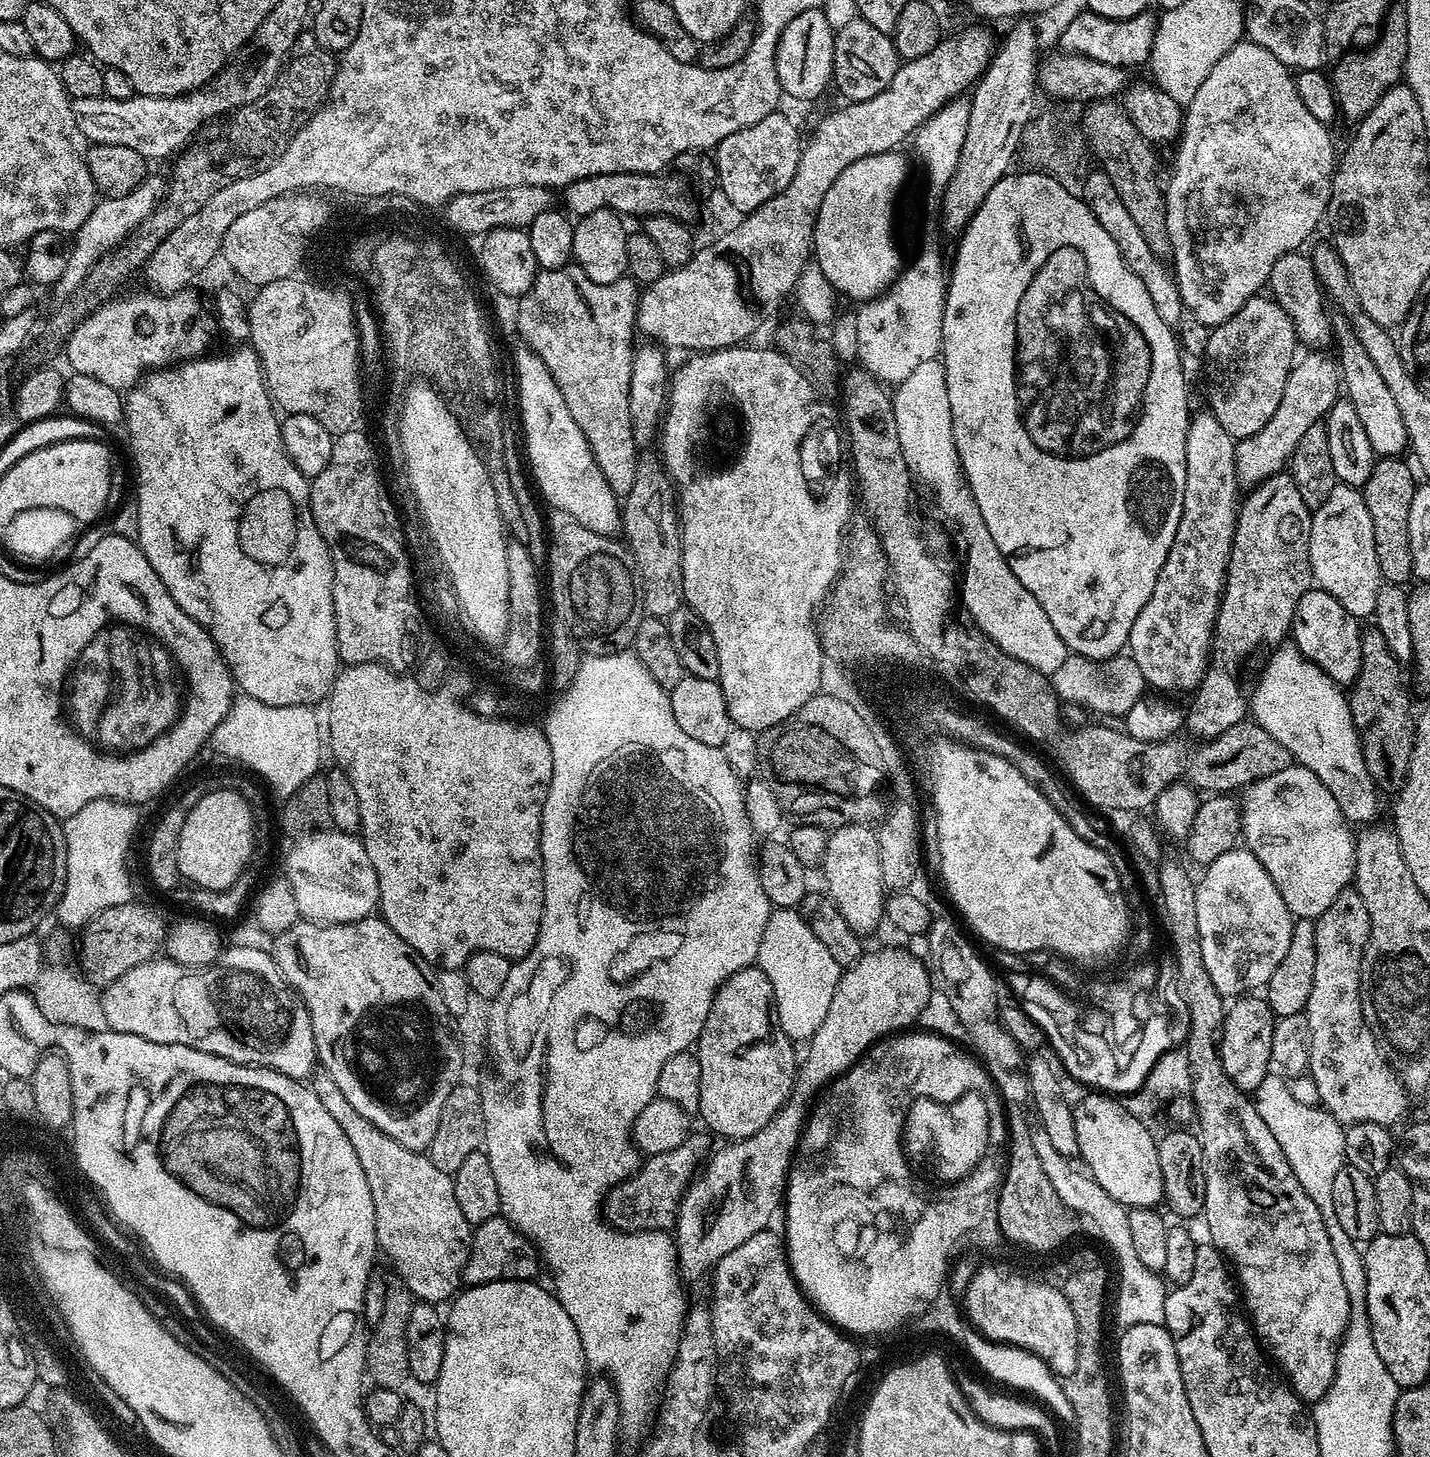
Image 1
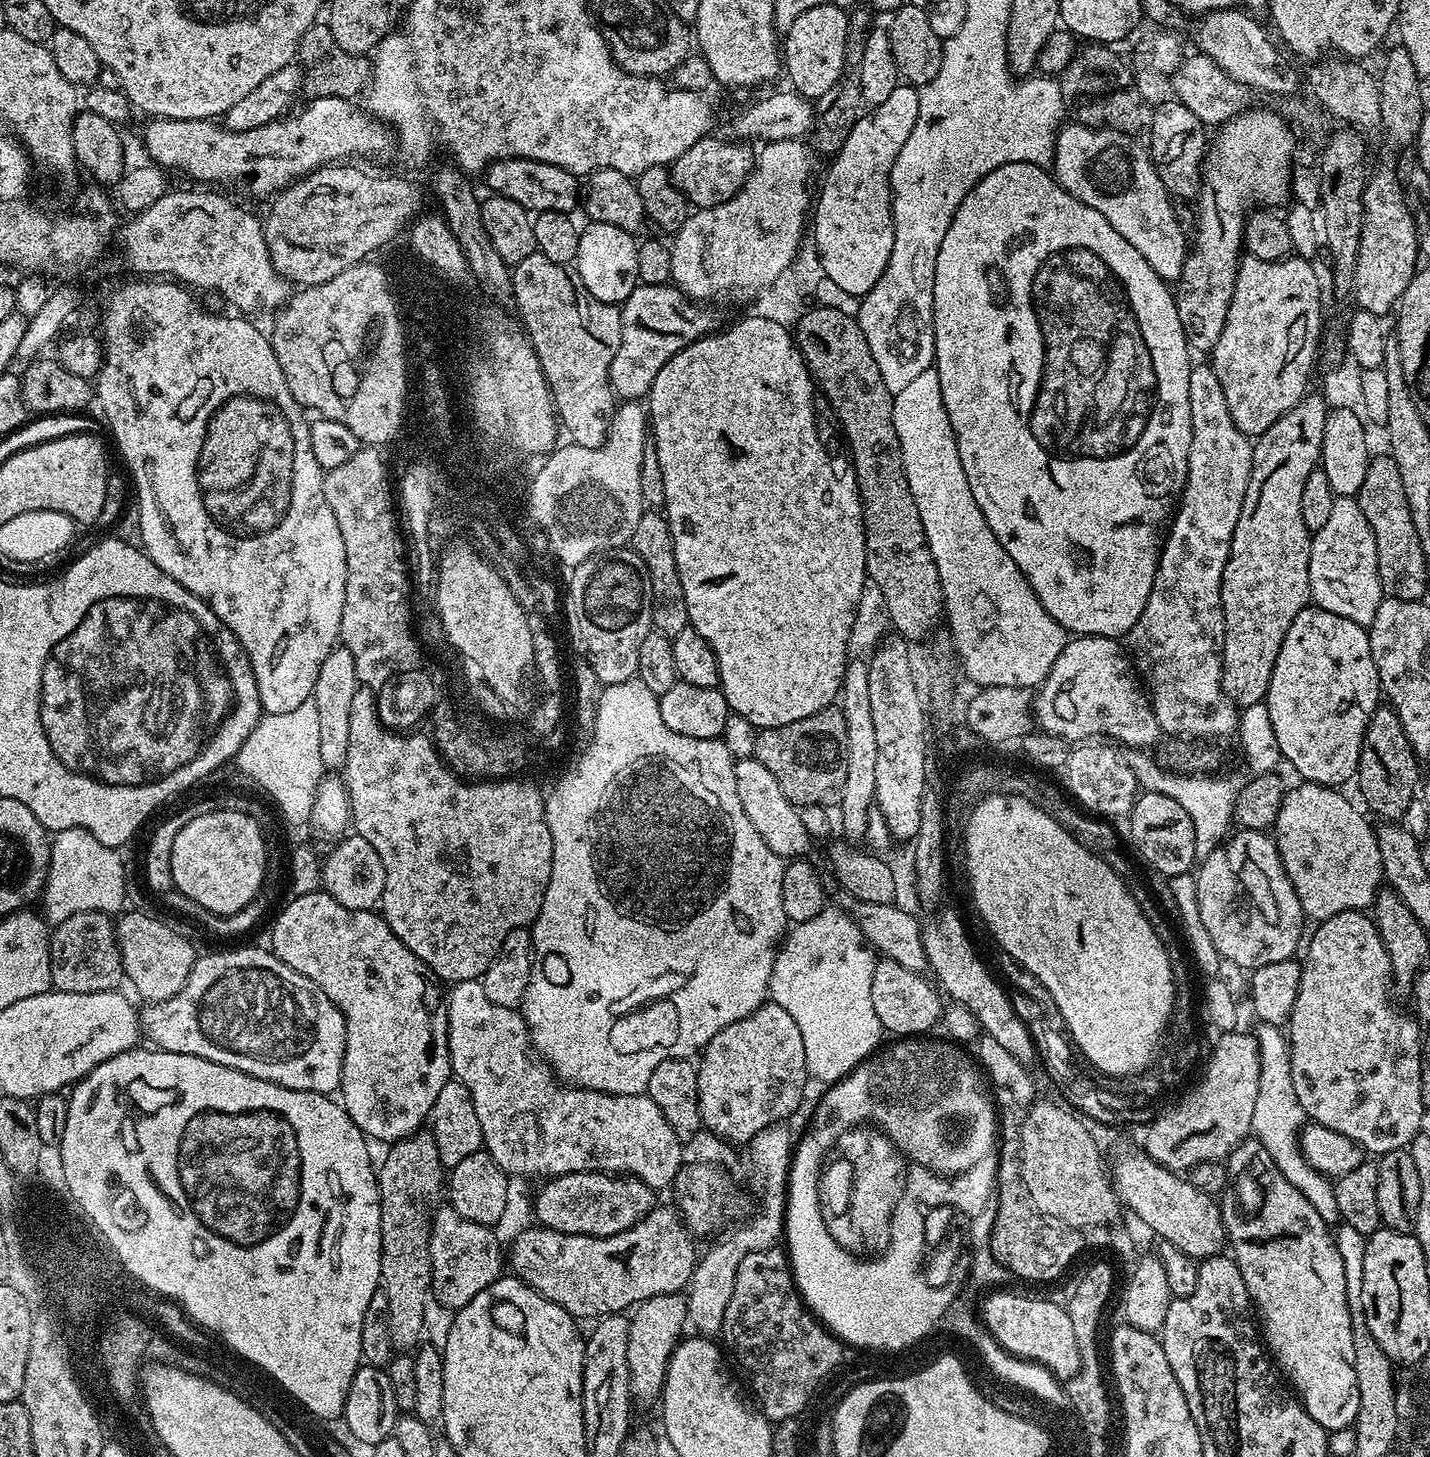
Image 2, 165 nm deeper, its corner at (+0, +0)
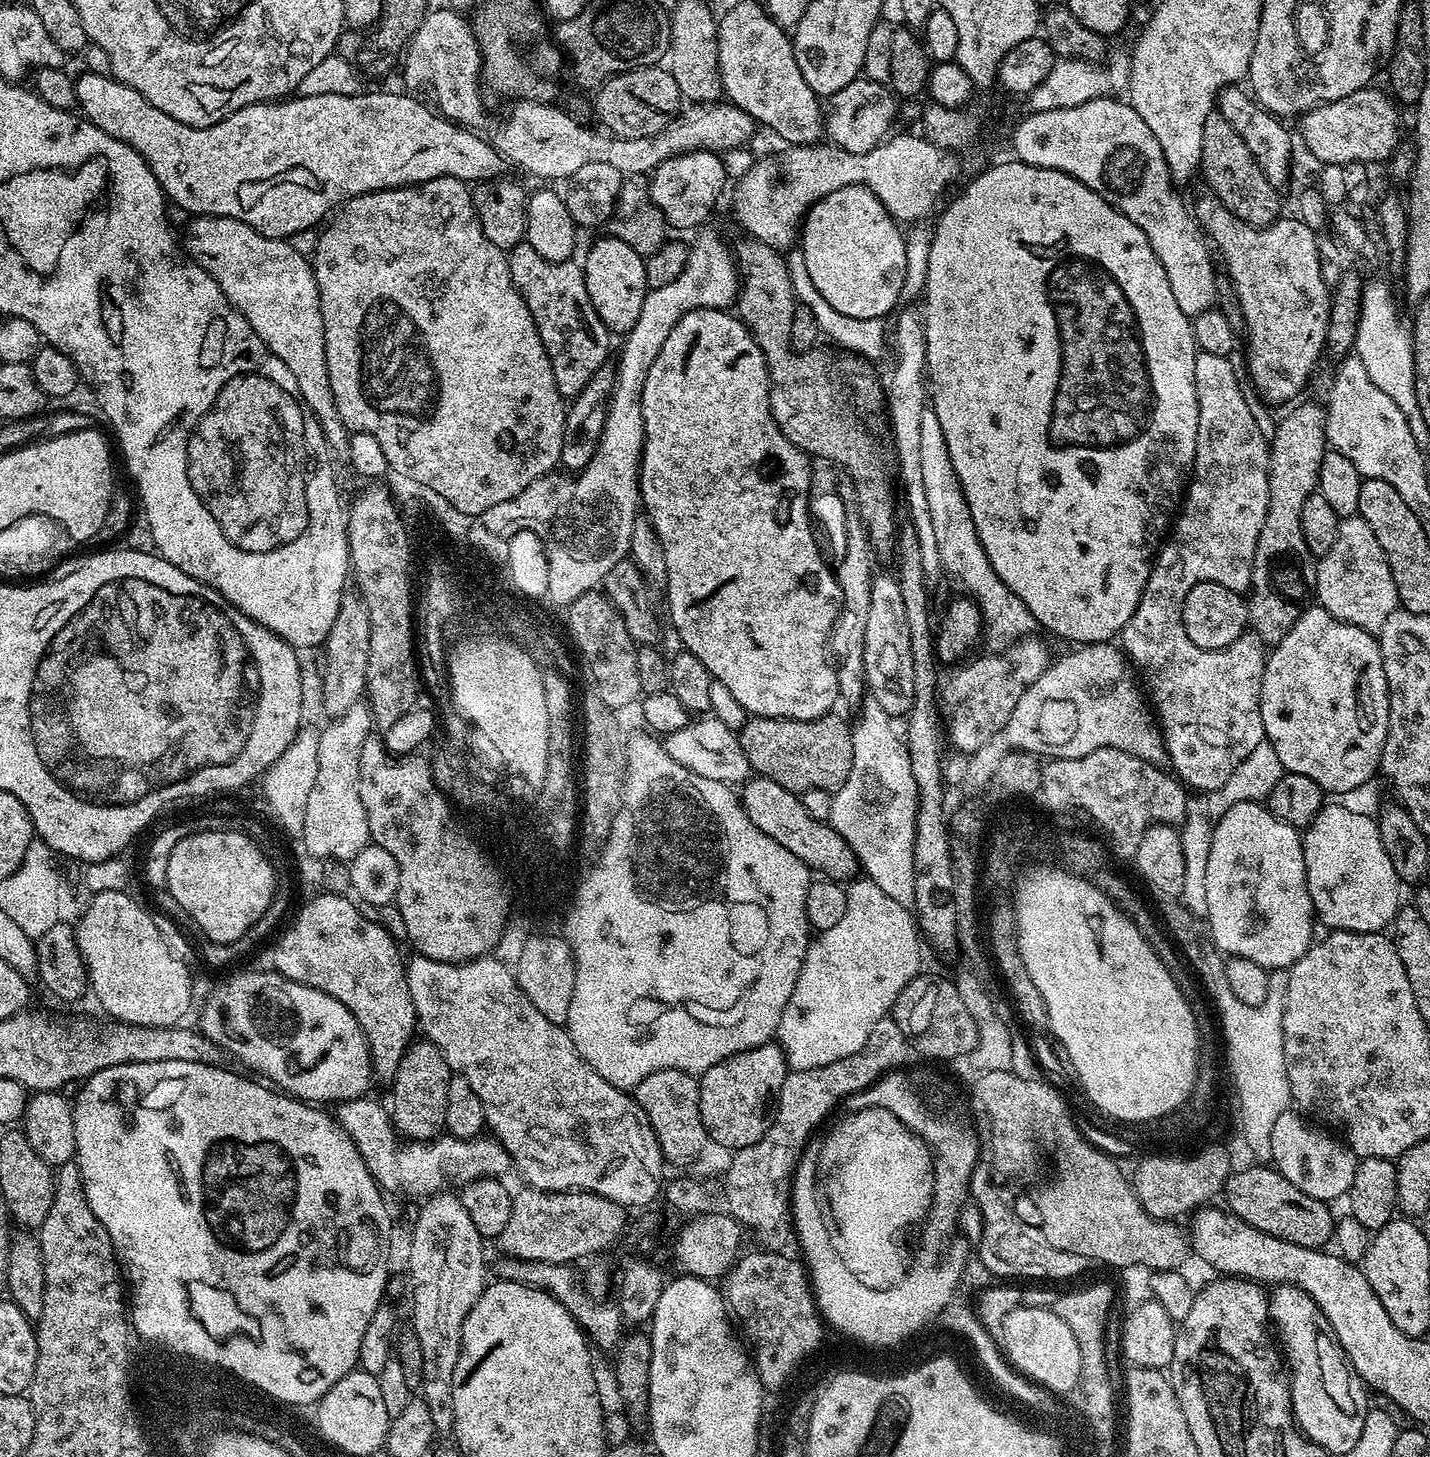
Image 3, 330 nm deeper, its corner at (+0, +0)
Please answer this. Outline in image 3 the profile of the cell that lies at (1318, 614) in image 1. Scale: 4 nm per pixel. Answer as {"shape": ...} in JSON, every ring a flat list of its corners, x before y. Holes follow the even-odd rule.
{"shape":[[1310,606,1300,615,1298,622,1267,653,1264,662,1264,673,1262,674,1262,694,1260,695,1260,709,1262,710,1262,726,1266,742,1274,746,1278,759,1282,761,1285,773,1293,772,1302,774,1324,789,1325,793,1352,792,1360,788,1373,775,1377,775,1380,767,1380,756,1384,752,1384,743,1388,733,1388,683,1386,682,1386,670,1382,670,1382,654,1380,653,1379,639,1373,633,1362,630,1353,624,1342,622,1334,618,1325,608]]}

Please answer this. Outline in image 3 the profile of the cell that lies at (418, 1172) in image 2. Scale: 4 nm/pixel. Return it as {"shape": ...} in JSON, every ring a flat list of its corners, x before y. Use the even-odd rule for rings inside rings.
{"shape":[[420,1038,408,1045,396,1075,390,1080,392,1084,390,1115,392,1124,401,1137,427,1142,435,1140,445,1131,446,1094,450,1094,453,1075,452,1067,446,1062,437,1044,432,1044,426,1038]]}

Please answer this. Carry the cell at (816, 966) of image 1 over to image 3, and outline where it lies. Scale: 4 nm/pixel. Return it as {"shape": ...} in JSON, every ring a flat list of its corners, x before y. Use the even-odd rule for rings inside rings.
{"shape":[[867,878,853,879,846,891,846,911,842,919,830,926,830,930,815,933,806,950,794,994,790,994,790,1002,786,1002,786,1010,782,1010,780,1024,776,1027,775,1039,793,1072,826,1066,860,1052,862,1046,866,1046,866,1038,870,1038,870,1030,878,1026,883,1016,891,1013,900,991,922,972,922,936,913,909,894,902,881,887]]}

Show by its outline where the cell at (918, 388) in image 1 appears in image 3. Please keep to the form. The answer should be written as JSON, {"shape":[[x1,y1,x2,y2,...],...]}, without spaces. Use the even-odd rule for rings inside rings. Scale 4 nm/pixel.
{"shape":[[931,410,922,414,920,440,922,486,926,486,926,503,930,506,930,523,934,526,934,539,938,542,938,558,944,567,944,576,952,579,964,591,961,593,978,606,983,643,988,643,992,652,1002,652,1016,641,1031,637,1038,628,1036,619,1034,614,1030,614,1026,602,1022,602,1022,598,1018,598,1018,594,998,578,994,566,990,566,990,558,986,558,986,550,976,533,970,506,954,474,950,450,946,450,946,438,942,438,942,426,938,426,938,418]]}

